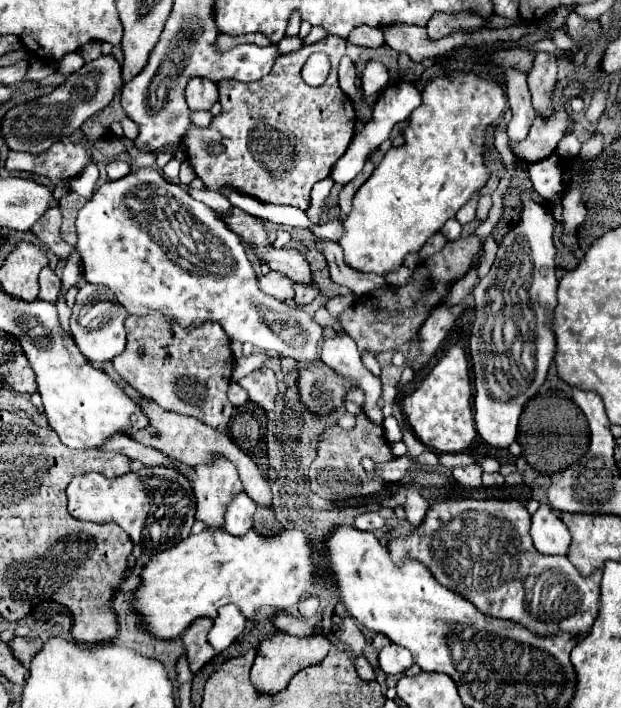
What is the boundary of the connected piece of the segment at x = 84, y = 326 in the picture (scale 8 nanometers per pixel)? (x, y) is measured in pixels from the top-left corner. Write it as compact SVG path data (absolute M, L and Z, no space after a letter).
M80 284L78 288L80 288L80 292L78 292L78 298L76 298L76 304L72 310L72 318L70 318L70 330L72 330L74 342L80 348L80 352L92 362L112 360L126 346L126 332L124 332L122 322L128 316L128 312L124 310L124 306L120 306L120 302L86 298L84 290L88 288L88 284Z

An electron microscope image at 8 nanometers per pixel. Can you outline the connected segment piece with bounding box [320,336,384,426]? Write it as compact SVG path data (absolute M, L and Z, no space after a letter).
M336 336L332 340L324 340L320 358L326 366L336 370L340 376L354 380L358 384L358 388L364 392L364 406L362 408L364 408L368 420L374 426L382 426L384 414L382 414L382 408L378 404L380 392L382 392L380 390L382 382L378 376L374 376L362 364L360 350L358 350L356 342L352 342L350 336Z

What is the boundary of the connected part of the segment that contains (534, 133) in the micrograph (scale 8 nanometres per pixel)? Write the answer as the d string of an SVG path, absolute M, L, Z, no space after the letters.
M564 106L552 112L552 116L548 118L536 116L528 136L522 142L510 142L510 150L516 158L524 162L544 160L556 150L568 124L570 124L570 116L564 110Z

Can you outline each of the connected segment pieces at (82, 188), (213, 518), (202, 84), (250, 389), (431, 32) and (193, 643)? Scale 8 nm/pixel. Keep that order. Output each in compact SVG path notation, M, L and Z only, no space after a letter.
M90 160L84 170L72 178L70 182L70 190L78 192L80 196L84 196L86 200L90 200L94 196L94 186L96 186L96 180L98 180L98 166L94 160Z
M216 454L212 462L194 468L192 488L198 500L196 518L206 526L222 528L224 506L232 500L232 494L242 492L242 482L236 466L226 456Z
M192 78L186 86L186 102L192 110L210 110L218 100L218 88L208 78Z
M258 368L252 374L244 376L238 384L248 392L250 400L262 406L266 412L274 408L274 398L278 394L278 388L276 388L276 376L270 368Z
M434 14L426 28L428 28L428 38L438 40L454 30L484 28L484 18L478 14Z
M198 618L192 622L192 626L188 626L184 630L184 648L186 648L186 656L188 656L188 664L192 672L198 672L216 652L212 650L212 646L208 646L206 634L212 628L212 620L210 618Z

